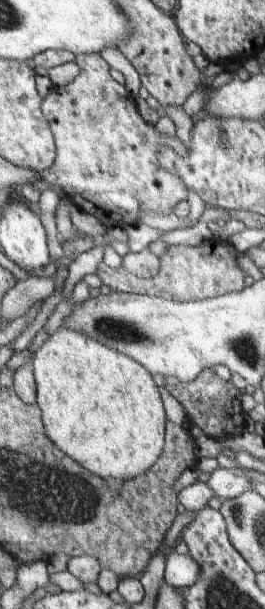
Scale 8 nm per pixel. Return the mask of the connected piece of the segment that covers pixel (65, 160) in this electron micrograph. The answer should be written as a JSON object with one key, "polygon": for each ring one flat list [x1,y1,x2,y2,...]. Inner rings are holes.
{"polygon":[[99,53,79,54,75,63,80,69,79,75,66,86,53,86,49,95,42,101,45,117,52,127,57,153,51,167,37,170,36,180,47,183,54,190,60,189,64,197,72,201,76,208,93,215,106,227,131,225,131,203,141,203,145,210,152,210,164,216,175,215,174,210,187,197,187,185,181,177,171,175,159,165,157,149,159,145,167,145,178,155,186,156,189,153,187,147,179,137,167,137,159,133,153,124,145,121,140,114,136,98,111,77,111,67],[113,205,117,205,123,211,113,211]]}

